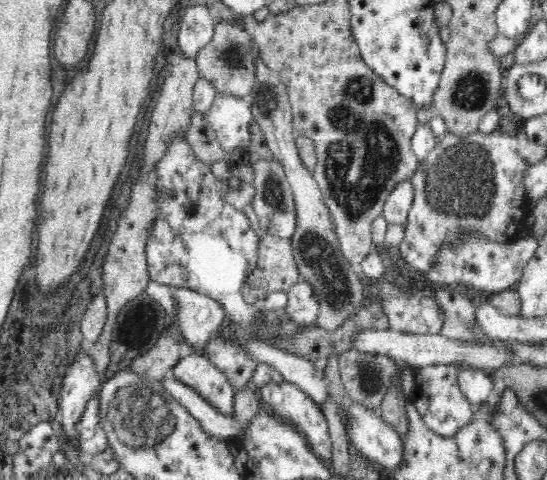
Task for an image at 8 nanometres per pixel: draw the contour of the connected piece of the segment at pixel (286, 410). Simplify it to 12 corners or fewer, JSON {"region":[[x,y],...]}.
{"region":[[293,384],[255,388],[323,459],[332,456],[327,420]]}

